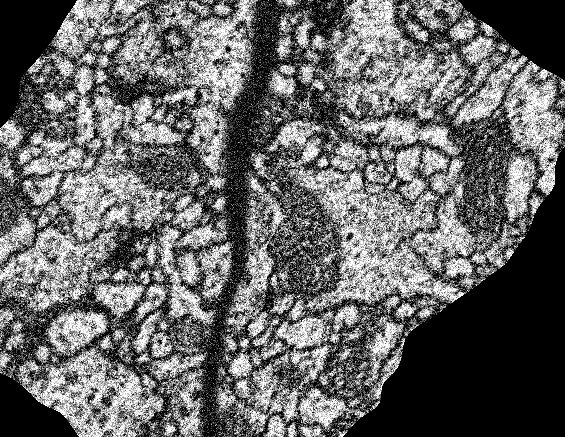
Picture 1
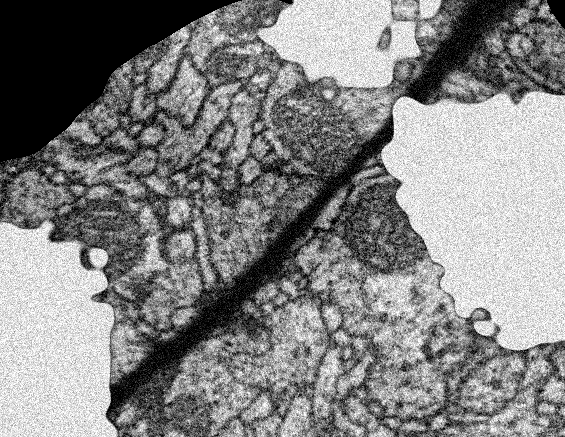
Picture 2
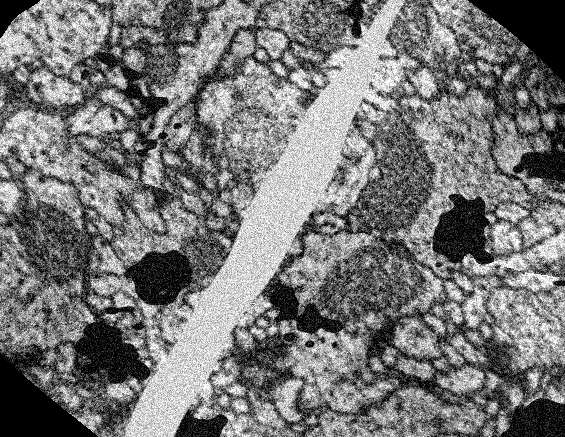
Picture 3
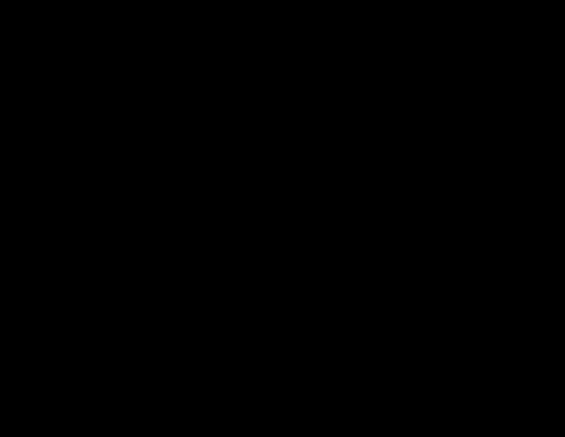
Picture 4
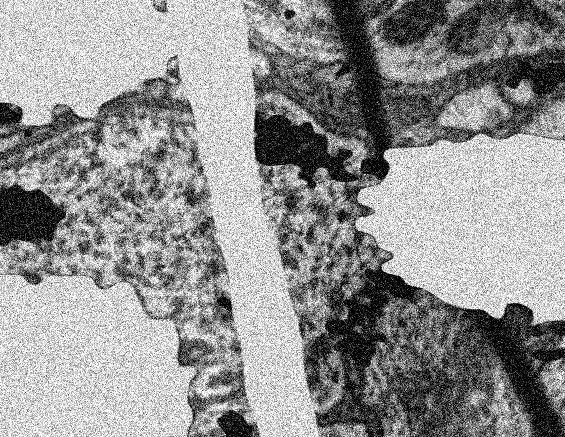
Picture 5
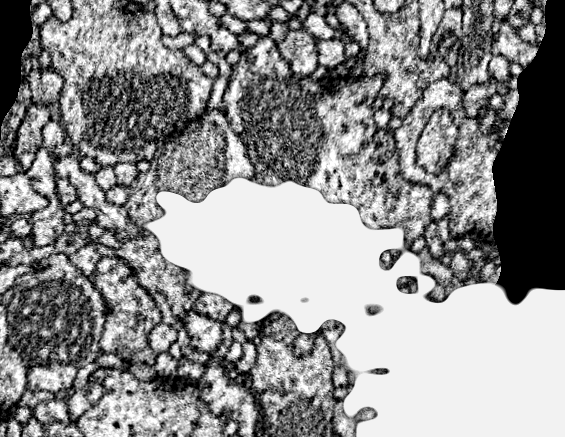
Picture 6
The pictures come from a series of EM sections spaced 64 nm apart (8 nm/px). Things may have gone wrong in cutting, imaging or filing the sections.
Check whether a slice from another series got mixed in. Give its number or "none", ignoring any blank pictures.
5

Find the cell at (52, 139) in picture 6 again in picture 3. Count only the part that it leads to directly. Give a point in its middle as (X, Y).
(425, 85)

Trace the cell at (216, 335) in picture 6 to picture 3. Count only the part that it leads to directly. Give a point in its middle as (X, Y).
(91, 119)

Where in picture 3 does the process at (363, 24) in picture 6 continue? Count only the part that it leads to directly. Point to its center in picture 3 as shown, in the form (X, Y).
(462, 381)

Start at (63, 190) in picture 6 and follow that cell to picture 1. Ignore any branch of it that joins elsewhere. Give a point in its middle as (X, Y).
(272, 348)

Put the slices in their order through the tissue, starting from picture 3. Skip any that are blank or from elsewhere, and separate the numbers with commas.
3, 1, 2, 6

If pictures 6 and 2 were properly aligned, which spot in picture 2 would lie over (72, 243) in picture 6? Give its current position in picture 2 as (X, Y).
(175, 187)

